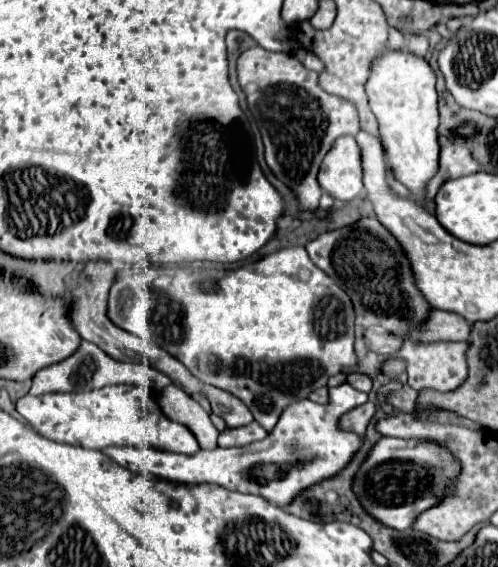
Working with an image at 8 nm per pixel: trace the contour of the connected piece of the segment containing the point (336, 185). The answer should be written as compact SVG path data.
M340 136L326 154L318 182L324 192L340 202L350 202L362 194L362 154L354 136Z

